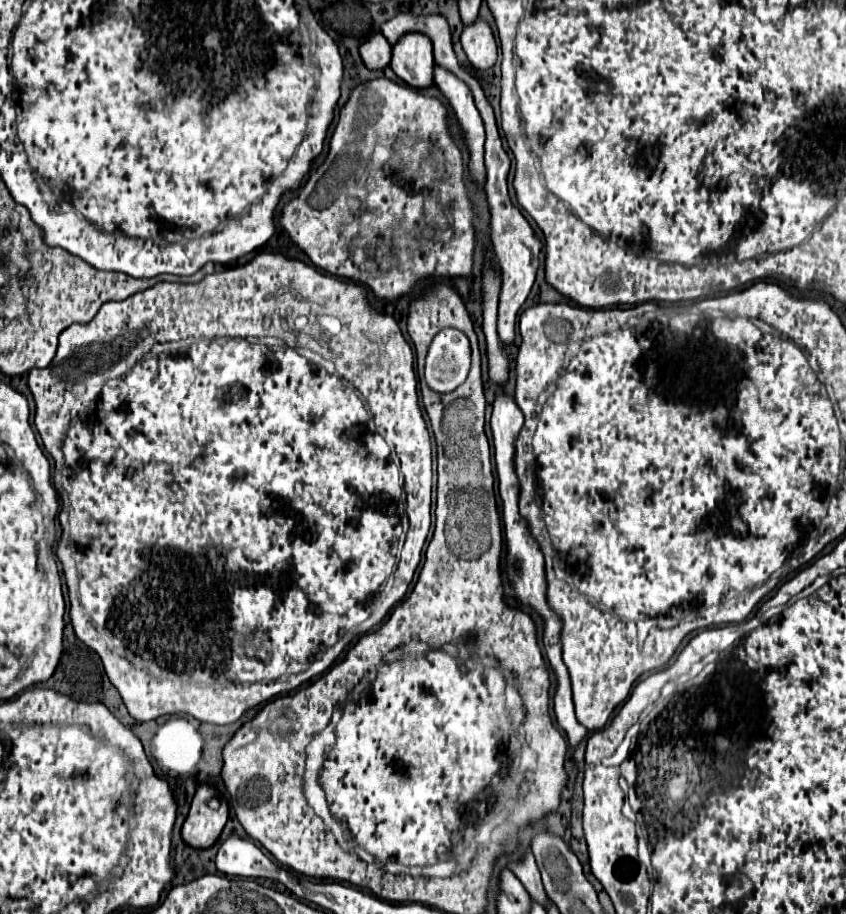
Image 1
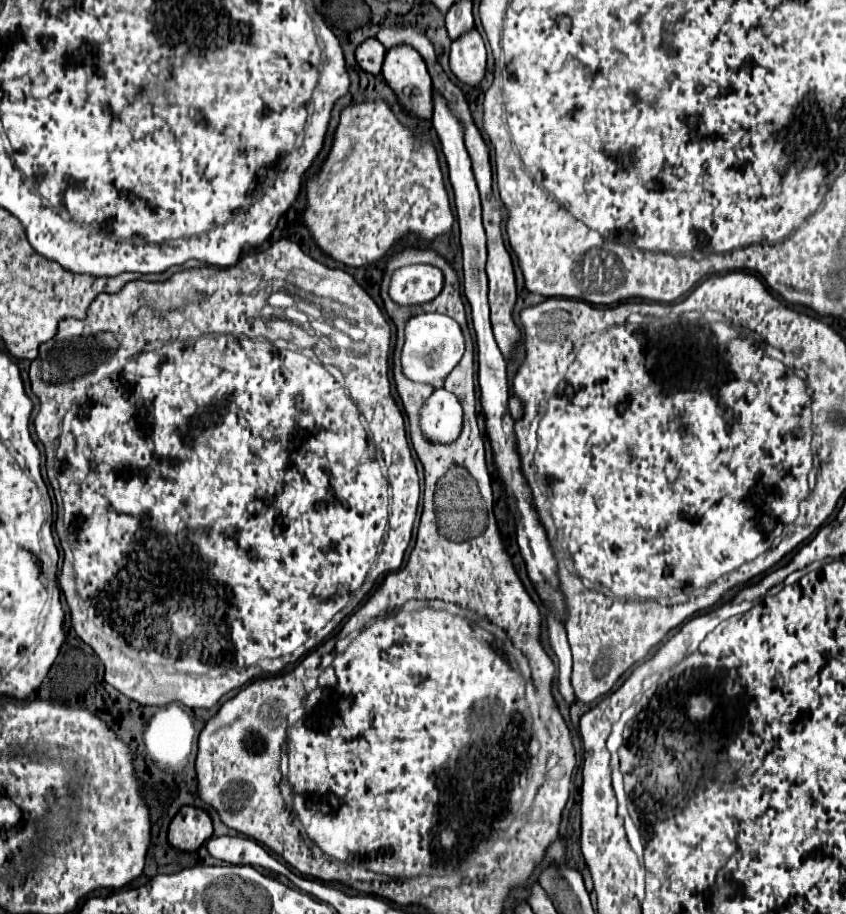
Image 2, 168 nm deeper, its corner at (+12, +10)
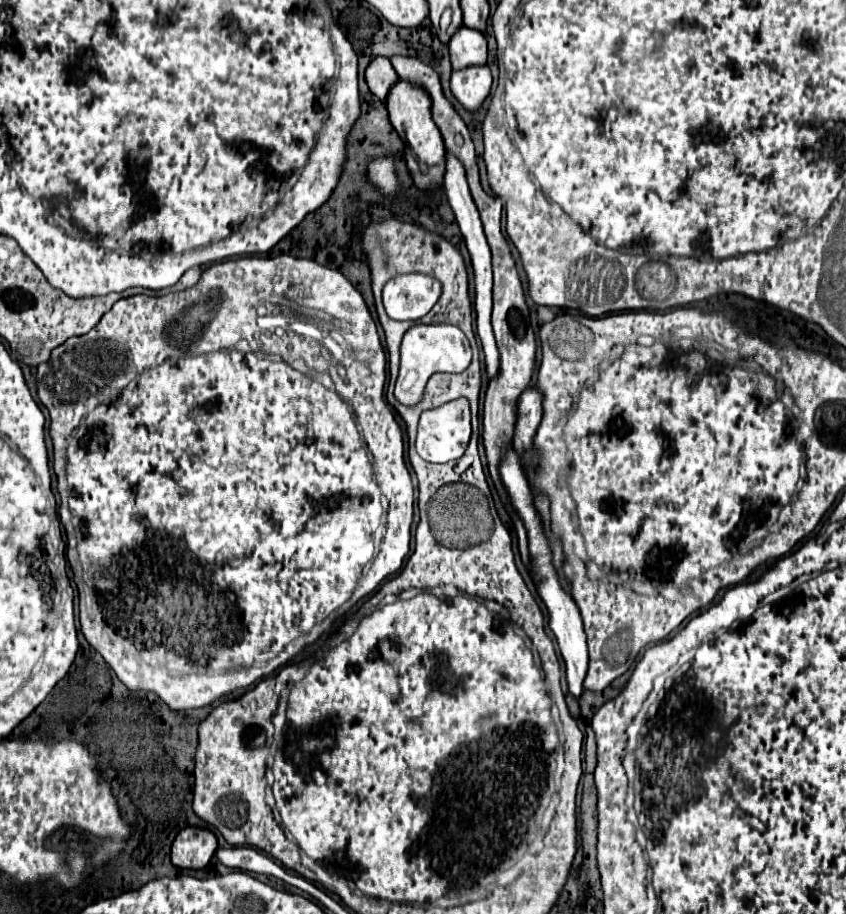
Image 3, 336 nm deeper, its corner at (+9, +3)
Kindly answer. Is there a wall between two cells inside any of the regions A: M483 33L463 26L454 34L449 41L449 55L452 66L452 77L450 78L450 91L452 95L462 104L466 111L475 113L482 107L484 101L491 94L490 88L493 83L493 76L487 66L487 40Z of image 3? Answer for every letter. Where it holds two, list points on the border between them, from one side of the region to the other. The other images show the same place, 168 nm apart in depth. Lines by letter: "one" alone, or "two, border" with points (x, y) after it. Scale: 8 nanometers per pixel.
A: two, border (486, 66), (477, 65), (461, 68), (453, 72)

